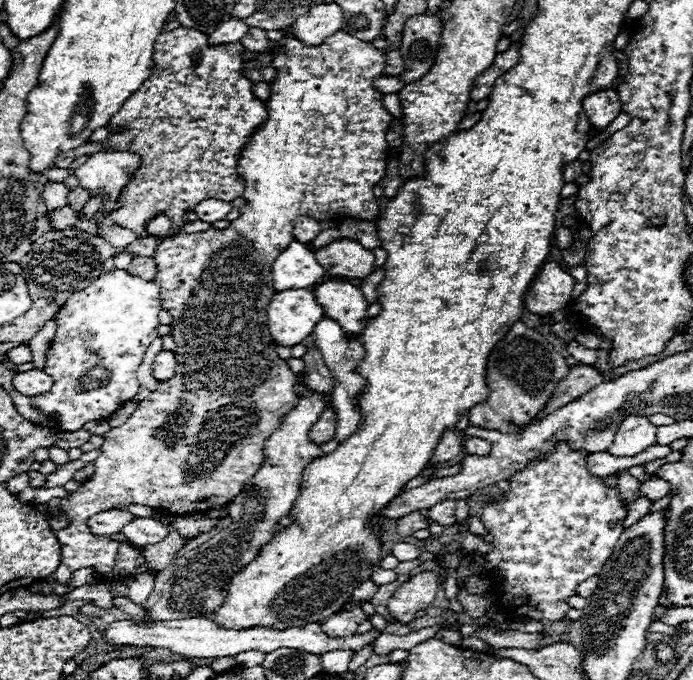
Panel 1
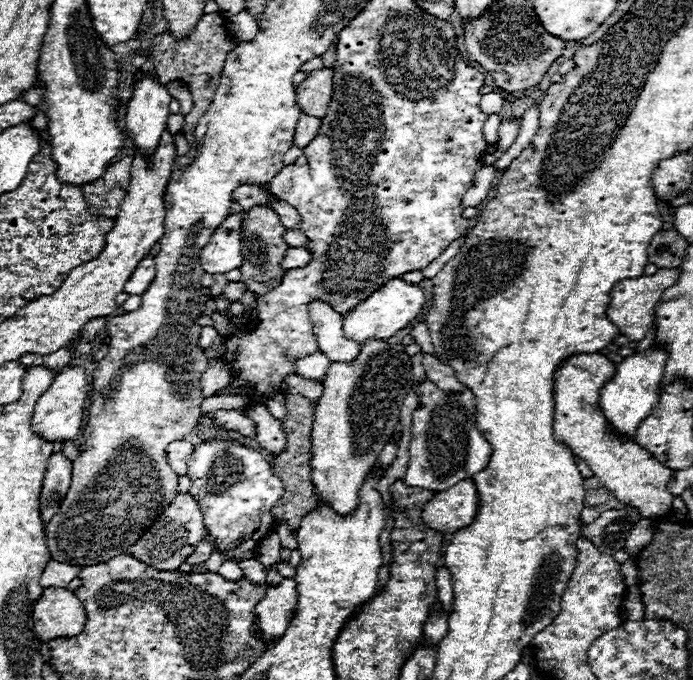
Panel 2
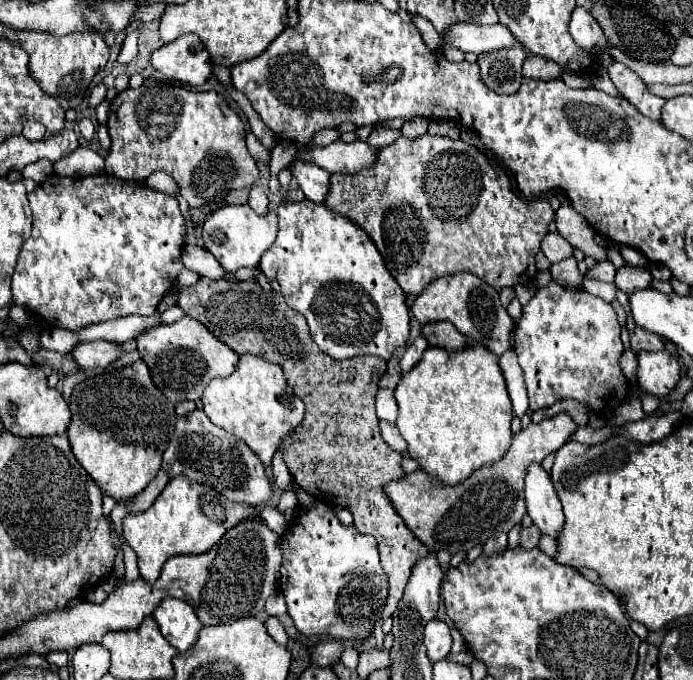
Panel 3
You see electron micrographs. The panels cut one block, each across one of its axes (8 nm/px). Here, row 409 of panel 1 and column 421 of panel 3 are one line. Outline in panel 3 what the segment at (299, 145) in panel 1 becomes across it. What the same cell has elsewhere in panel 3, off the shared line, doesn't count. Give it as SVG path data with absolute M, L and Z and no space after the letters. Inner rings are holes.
M430 134L416 140L400 136L390 146L380 148L374 168L366 168L358 174L332 174L324 206L352 220L372 238L386 268L408 296L418 296L434 278L458 272L470 272L496 290L530 284L536 276L540 242L548 234L548 224L554 220L546 198L518 198L506 172L498 172L474 146Z

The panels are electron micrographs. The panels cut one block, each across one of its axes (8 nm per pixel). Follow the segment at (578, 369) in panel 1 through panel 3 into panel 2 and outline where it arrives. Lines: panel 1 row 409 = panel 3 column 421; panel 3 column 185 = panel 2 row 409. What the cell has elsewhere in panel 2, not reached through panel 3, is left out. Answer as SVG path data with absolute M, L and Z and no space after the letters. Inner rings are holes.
M288 394L286 408L288 408L288 414L282 420L282 430L286 436L286 450L278 458L274 458L274 464L272 464L272 472L280 476L284 484L284 494L280 496L276 508L272 510L272 516L278 520L284 518L288 526L296 532L296 528L300 526L300 520L310 510L314 510L318 504L318 496L310 480L310 432L312 432L312 422L314 422L314 410L312 410L310 400L300 394Z

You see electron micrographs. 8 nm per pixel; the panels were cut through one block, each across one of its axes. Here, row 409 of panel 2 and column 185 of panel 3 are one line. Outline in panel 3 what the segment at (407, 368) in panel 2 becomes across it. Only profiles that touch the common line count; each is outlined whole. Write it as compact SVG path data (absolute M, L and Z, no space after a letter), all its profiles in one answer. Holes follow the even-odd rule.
M184 316L174 324L162 324L142 332L138 338L138 352L150 368L154 384L168 396L170 402L178 404L184 400L198 402L206 384L214 378L226 378L236 370L238 354L234 354L224 342L214 338L198 320Z

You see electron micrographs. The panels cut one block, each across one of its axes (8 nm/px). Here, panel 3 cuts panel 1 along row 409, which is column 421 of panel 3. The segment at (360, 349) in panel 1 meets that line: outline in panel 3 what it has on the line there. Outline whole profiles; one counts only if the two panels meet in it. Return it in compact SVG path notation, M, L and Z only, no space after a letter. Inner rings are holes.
M418 336L412 344L408 344L404 356L400 358L400 368L402 368L402 372L408 372L414 364L418 364L420 358L422 358L422 352L424 352L426 348L428 348L428 342L426 342L424 336Z

